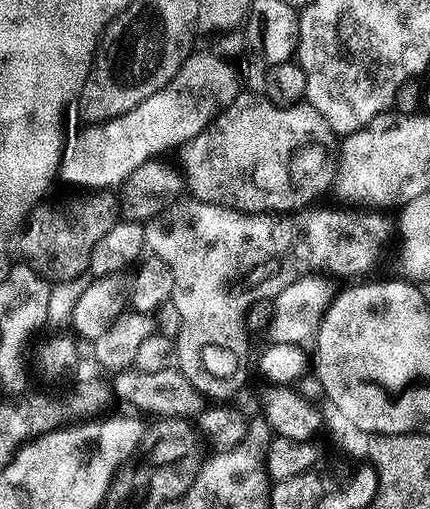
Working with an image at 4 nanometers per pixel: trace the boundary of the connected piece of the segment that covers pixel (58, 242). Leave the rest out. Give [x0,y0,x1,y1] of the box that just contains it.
[19,191,118,284]

